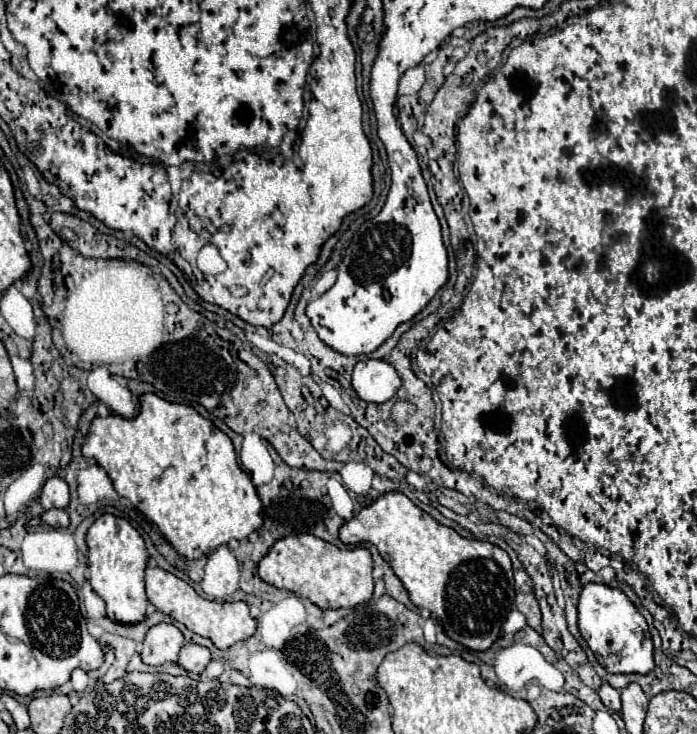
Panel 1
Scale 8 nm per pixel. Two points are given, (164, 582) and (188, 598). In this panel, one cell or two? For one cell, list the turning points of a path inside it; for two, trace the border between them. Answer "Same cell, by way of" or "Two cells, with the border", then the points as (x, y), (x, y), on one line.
Same cell, by way of (178, 591)

